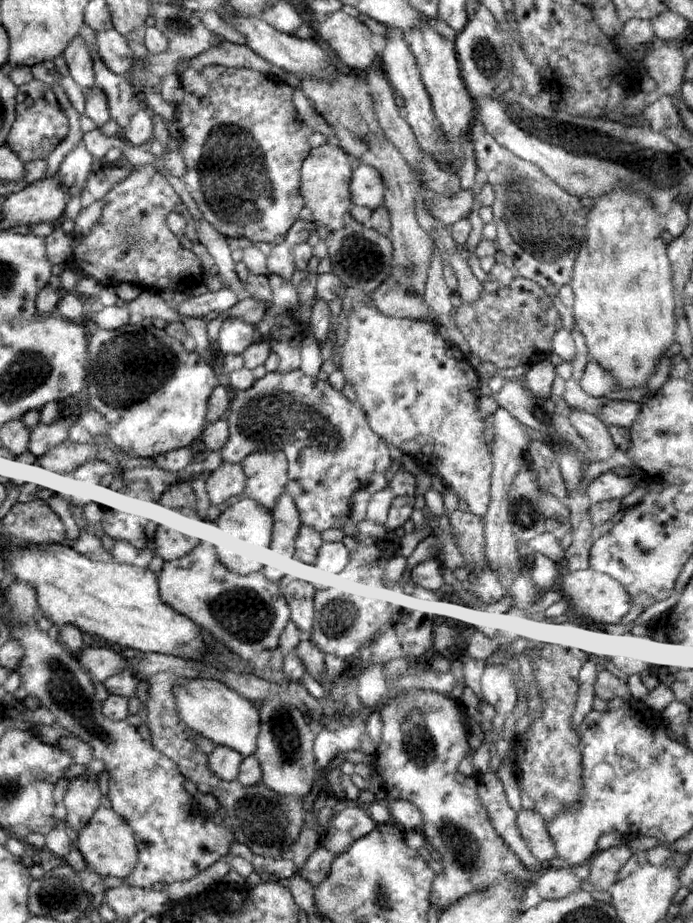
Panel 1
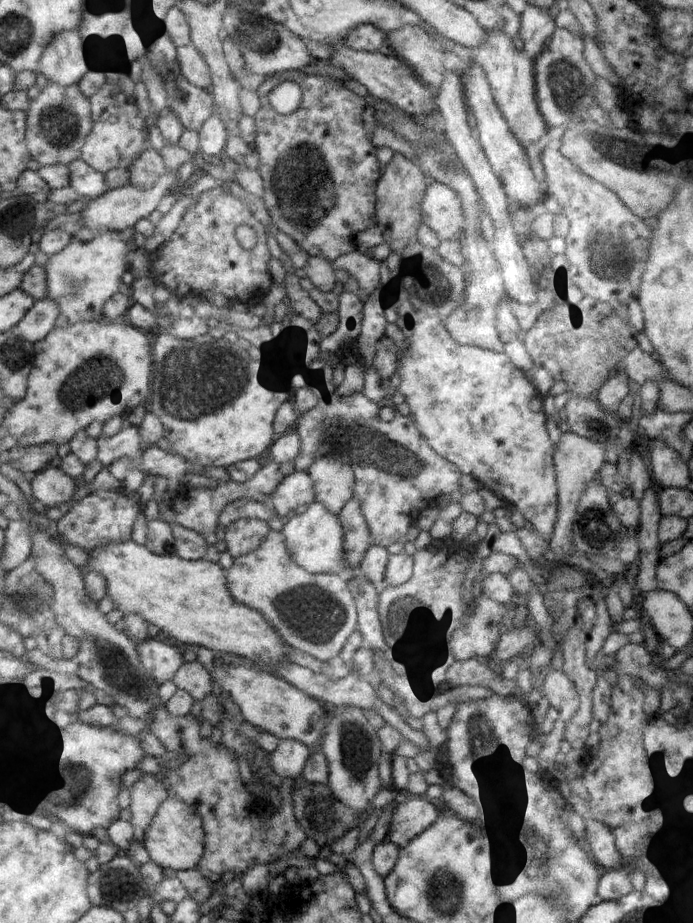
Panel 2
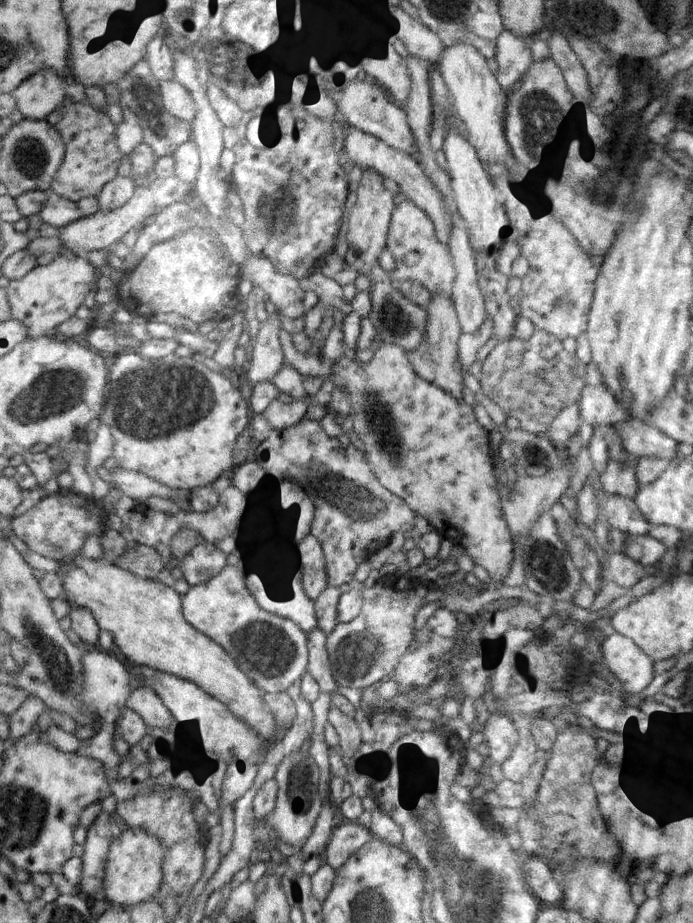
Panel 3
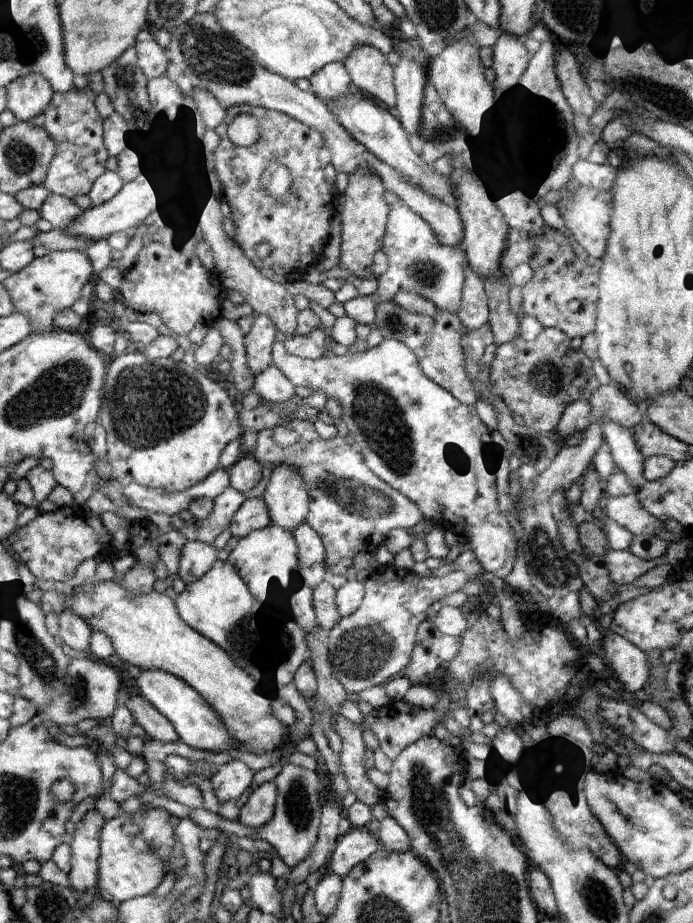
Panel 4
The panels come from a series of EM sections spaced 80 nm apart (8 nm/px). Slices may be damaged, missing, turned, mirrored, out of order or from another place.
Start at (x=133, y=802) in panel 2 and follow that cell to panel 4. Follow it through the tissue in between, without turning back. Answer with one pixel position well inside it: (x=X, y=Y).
(x=85, y=845)

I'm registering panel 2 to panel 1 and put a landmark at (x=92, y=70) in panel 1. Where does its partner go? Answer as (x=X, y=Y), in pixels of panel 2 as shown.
(x=168, y=81)

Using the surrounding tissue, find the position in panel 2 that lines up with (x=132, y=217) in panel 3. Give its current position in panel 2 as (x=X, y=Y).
(x=161, y=190)

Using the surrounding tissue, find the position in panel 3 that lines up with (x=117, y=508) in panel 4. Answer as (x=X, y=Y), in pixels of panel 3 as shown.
(x=119, y=497)

